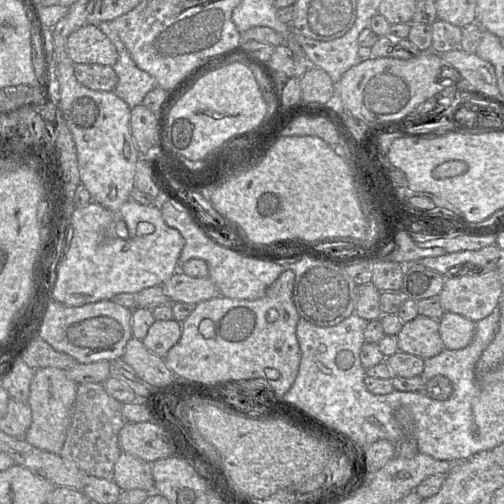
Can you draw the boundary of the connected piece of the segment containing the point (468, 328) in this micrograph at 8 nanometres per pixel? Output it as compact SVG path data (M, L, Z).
M445 312L439 323L439 333L444 347L460 350L467 347L475 334L476 322L459 314Z

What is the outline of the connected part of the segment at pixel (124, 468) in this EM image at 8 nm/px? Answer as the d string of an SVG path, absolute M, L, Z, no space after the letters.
M122 452L114 465L114 480L121 490L154 492L151 463Z

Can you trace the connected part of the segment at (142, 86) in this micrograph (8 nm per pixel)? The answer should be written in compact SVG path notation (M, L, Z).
M102 22L98 27L107 35L118 52L118 60L113 66L118 76L114 92L132 109L142 103L149 91L158 87L157 81L136 65L119 36L109 28L109 22Z

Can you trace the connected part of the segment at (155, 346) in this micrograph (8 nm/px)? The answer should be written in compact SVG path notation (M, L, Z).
M155 320L142 343L149 351L164 358L179 341L181 334L182 323L177 320Z

